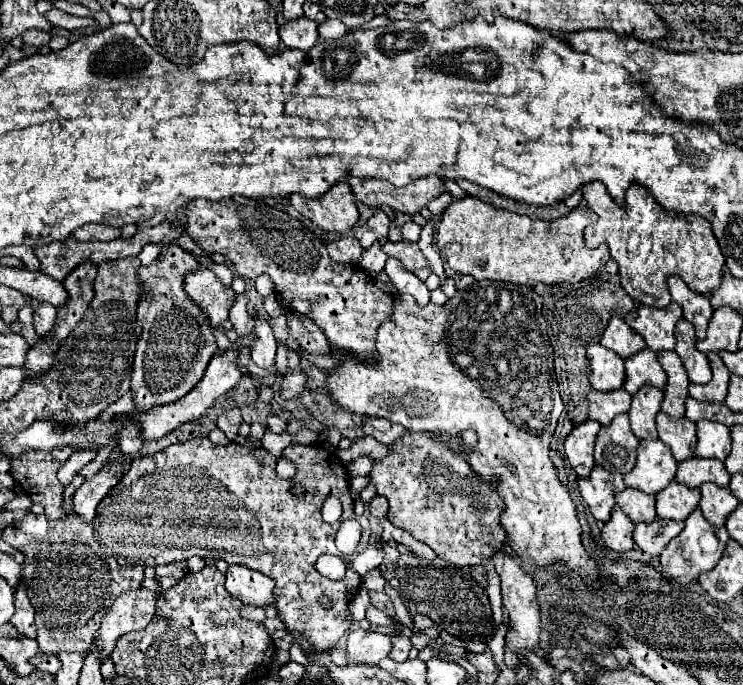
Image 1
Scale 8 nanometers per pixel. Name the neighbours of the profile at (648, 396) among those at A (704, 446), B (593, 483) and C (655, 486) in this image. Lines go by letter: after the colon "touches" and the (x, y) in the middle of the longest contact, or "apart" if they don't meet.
A: apart
B: apart
C: touches (648, 439)

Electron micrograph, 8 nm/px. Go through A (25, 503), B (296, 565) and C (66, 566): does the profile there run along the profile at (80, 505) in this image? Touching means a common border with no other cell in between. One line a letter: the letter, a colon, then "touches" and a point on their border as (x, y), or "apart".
A: apart
B: touches (110, 490)
C: touches (82, 517)

